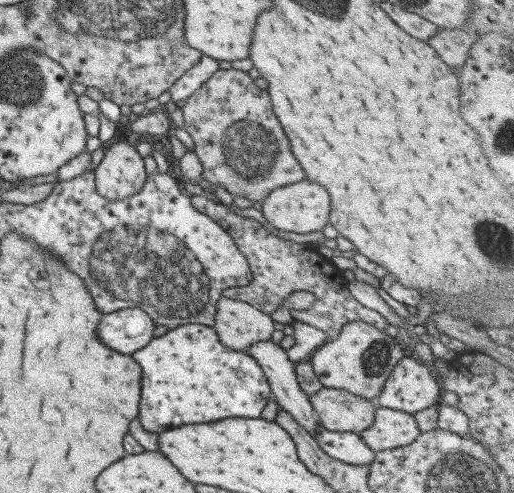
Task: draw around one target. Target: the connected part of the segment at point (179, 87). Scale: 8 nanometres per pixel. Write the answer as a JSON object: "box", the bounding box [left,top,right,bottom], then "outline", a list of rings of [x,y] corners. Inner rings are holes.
{"box":[167,55,219,105],"outline":[[[203,55],[197,64],[192,66],[192,69],[189,69],[167,90],[170,93],[169,105],[177,105],[183,102],[196,89],[199,89],[215,70],[219,70],[217,61]]]}

